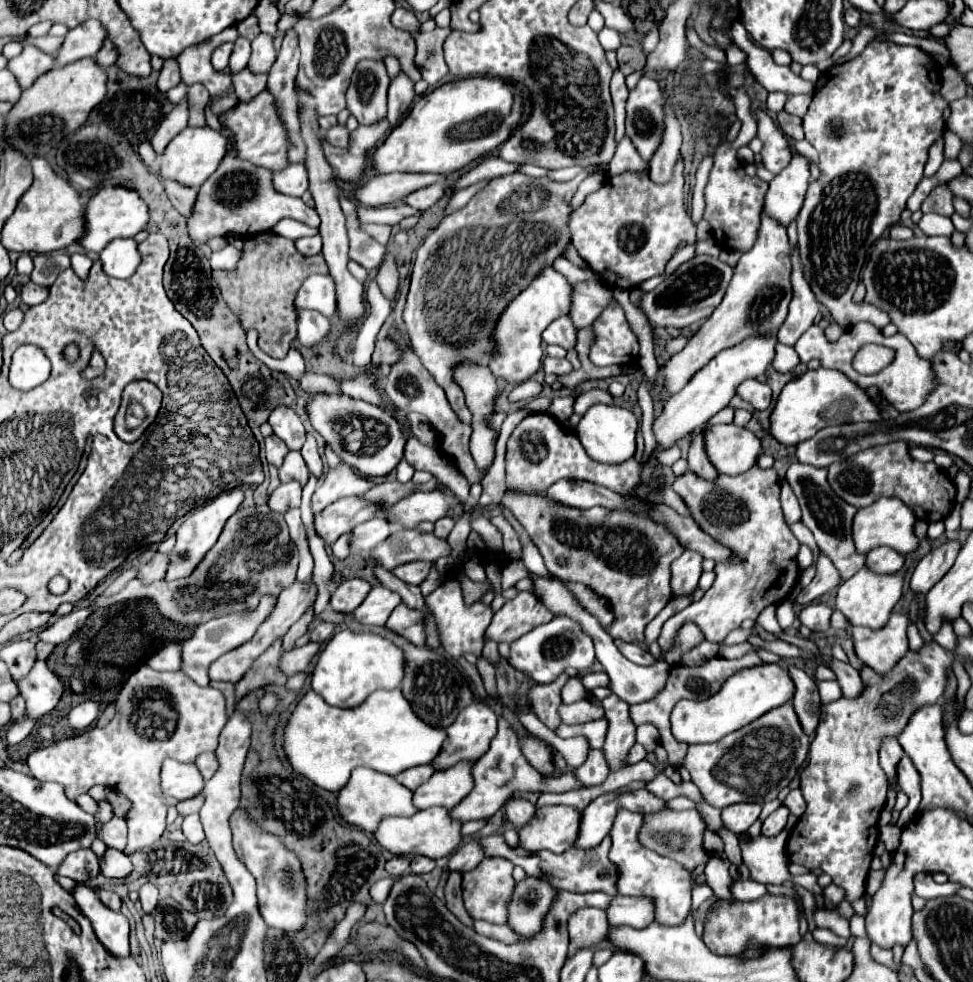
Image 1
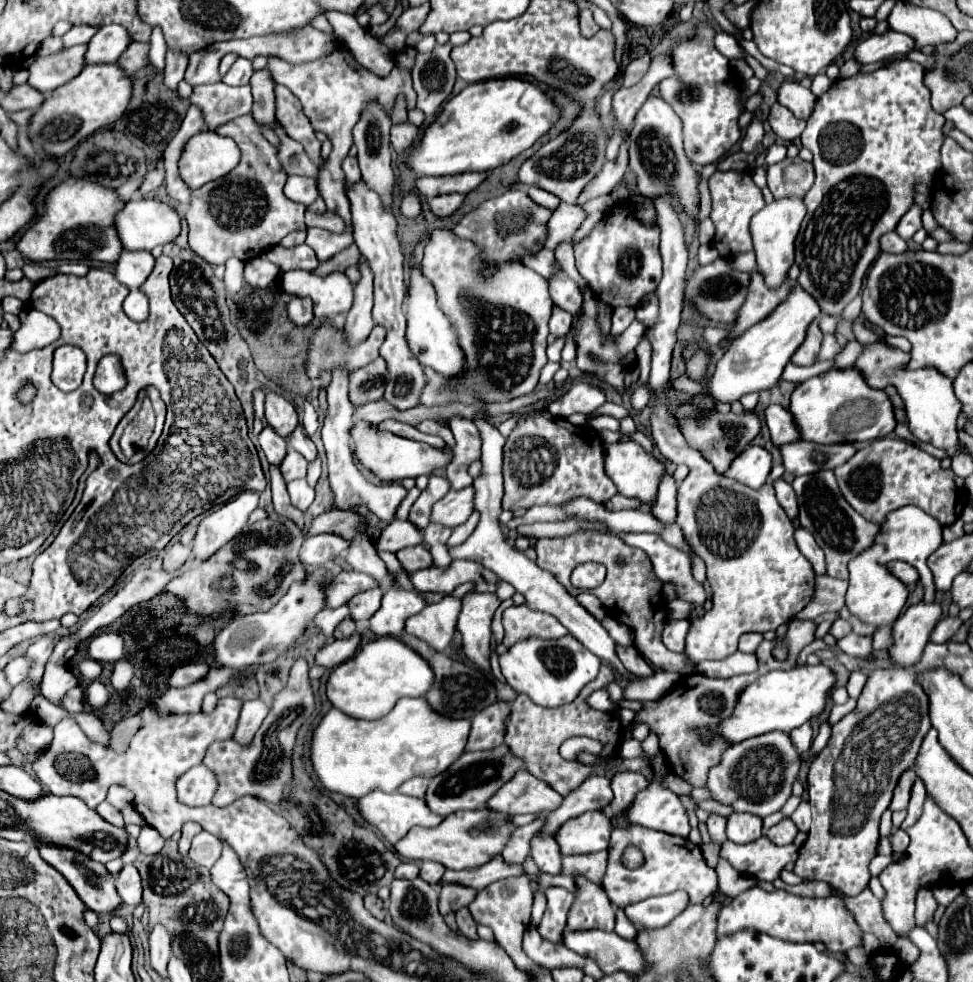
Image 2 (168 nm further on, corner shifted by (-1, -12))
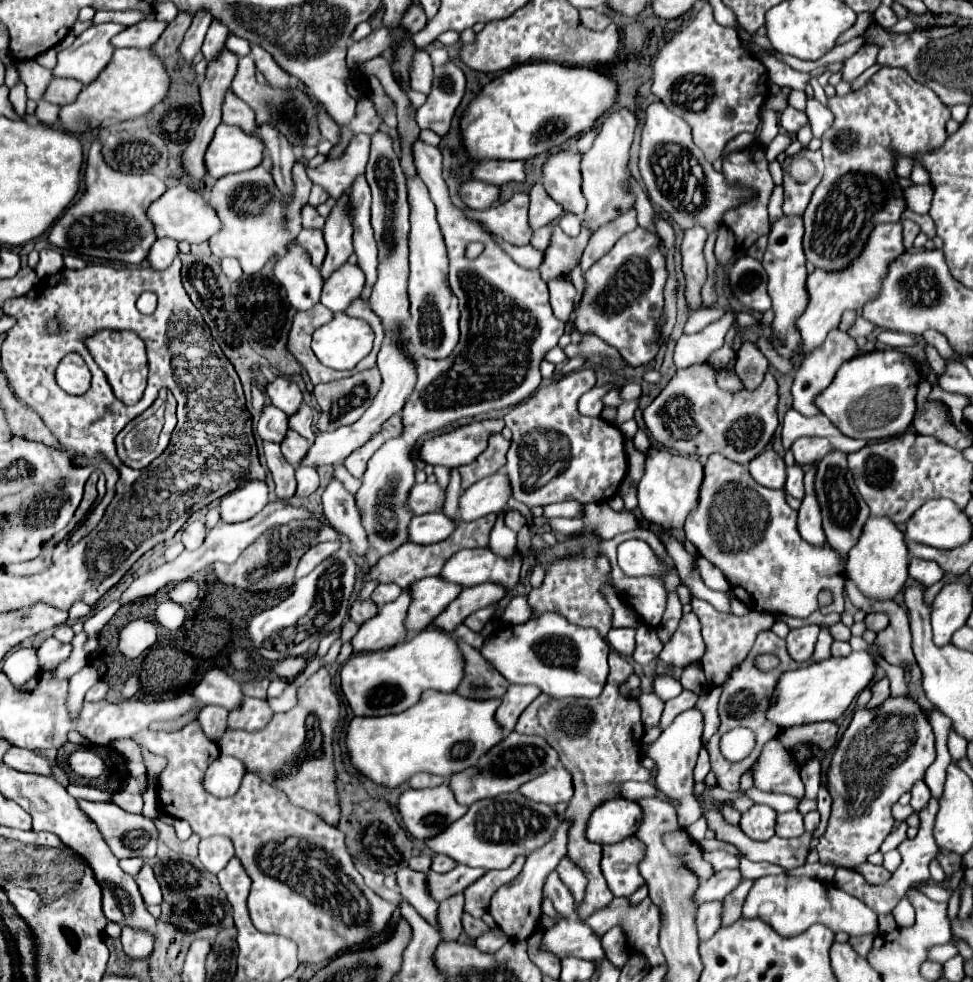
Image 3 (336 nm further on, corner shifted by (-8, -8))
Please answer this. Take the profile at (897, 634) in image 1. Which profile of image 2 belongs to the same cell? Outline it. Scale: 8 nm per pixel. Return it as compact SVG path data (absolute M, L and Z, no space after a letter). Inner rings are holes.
M918 602L894 622L896 644L890 648L888 654L896 666L914 666L914 662L920 662L940 616L942 606L938 602Z

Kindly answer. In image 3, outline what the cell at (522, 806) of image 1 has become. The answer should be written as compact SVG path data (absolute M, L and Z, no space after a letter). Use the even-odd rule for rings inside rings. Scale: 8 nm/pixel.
M567 856L561 858L561 862L557 864L555 872L559 874L559 878L565 882L565 886L573 892L575 896L575 904L581 902L583 894L585 894L585 876L581 874L581 868L577 868Z

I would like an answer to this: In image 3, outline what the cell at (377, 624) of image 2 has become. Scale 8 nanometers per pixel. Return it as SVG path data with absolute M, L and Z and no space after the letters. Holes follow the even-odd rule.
M435 576L435 578L423 578L419 582L413 582L409 584L407 590L411 594L411 604L403 626L409 632L413 630L421 632L431 624L431 620L437 614L441 614L441 610L445 610L449 602L453 602L459 596L461 586L449 584Z

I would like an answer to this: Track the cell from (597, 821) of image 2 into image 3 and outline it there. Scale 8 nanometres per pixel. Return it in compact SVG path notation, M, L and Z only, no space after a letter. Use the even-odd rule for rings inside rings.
M613 798L599 804L585 828L585 836L597 844L615 844L637 830L637 818L641 818L641 808L637 802L625 798Z

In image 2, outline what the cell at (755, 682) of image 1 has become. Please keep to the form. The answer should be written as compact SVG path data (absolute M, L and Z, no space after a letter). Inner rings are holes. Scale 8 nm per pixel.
M798 666L788 672L768 672L750 684L738 700L738 706L730 718L722 722L718 732L730 742L742 742L766 732L790 732L804 722L820 716L826 708L826 700L836 686L836 674L826 666Z

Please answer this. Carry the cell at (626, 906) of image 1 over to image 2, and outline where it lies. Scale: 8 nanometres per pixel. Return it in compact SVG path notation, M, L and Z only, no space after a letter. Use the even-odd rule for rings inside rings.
M674 892L630 904L628 908L624 908L624 912L630 918L630 922L636 926L636 930L640 928L650 930L650 928L668 926L678 914L682 914L682 910L686 910L686 904L690 904L688 894Z

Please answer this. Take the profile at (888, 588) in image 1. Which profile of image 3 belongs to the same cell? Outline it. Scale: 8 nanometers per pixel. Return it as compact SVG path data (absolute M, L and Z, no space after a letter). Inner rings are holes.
M871 516L869 522L865 524L861 540L849 552L845 576L857 584L863 596L871 600L893 600L903 590L909 578L907 564L909 564L909 556L907 556L907 546L903 542L903 534L889 518Z

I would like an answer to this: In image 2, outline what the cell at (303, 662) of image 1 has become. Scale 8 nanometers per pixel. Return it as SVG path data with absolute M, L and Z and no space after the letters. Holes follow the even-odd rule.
M354 632L352 638L342 638L342 640L334 640L332 644L326 644L318 654L316 654L316 664L328 666L328 668L336 668L338 664L346 662L350 656L354 656L354 652L360 648L362 642L362 634Z

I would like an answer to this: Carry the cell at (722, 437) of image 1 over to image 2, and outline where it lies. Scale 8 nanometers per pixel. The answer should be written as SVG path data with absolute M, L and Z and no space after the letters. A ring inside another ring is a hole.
M748 446L726 472L728 478L734 478L750 488L760 488L768 482L772 470L772 454L760 446Z

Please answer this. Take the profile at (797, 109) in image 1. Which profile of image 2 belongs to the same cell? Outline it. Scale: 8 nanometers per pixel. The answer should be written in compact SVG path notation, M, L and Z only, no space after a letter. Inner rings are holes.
M774 104L770 108L770 116L768 116L768 122L772 126L772 130L784 138L784 140L794 140L798 138L804 128L806 128L806 120L800 120L800 118L794 118L794 114L790 114L790 110L786 110L782 104Z

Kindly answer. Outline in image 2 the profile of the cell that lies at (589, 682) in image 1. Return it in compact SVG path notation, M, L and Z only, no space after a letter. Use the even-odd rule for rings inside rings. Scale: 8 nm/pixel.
M654 668L654 674L650 678L636 678L634 682L630 682L630 686L624 688L624 696L628 700L648 702L666 694L666 690L670 690L670 686L678 682L678 678L680 678L678 674L670 674L670 672Z

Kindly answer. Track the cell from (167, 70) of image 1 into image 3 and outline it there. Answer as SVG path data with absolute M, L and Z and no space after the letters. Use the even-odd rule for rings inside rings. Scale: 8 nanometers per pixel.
M197 14L189 26L189 30L185 32L185 38L179 46L179 54L183 56L183 60L187 64L191 64L191 60L195 58L195 54L201 50L201 44L203 44L203 38L205 38L205 32L211 24L211 18L207 14Z

